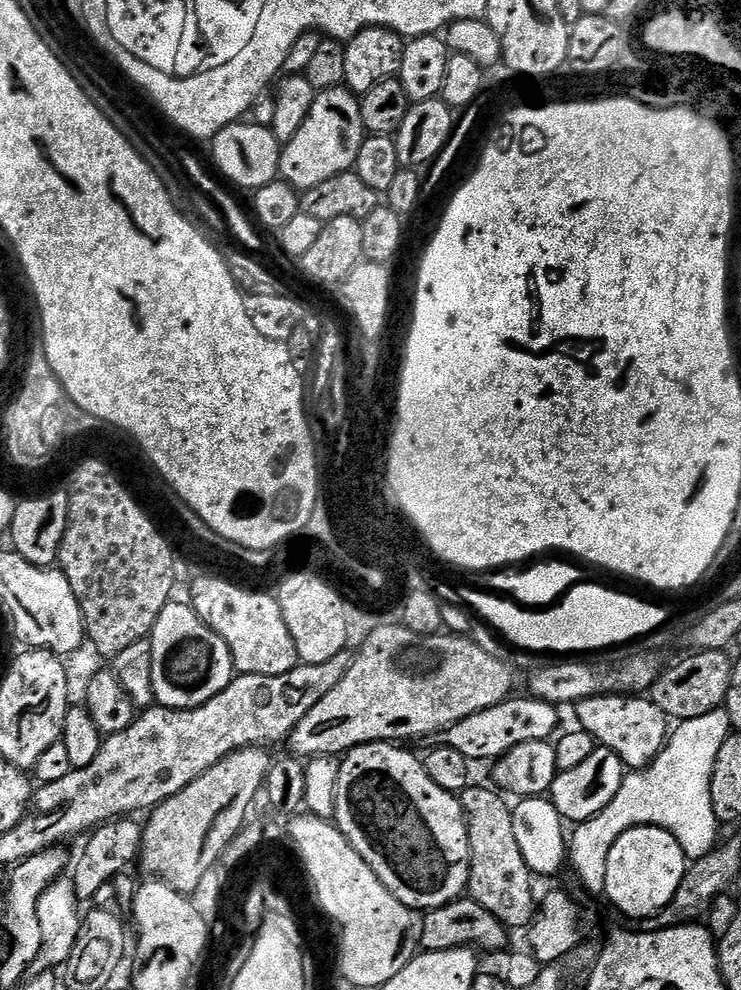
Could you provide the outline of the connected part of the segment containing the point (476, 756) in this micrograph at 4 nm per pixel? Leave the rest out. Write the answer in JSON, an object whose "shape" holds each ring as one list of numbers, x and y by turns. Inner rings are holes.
{"shape":[[530,694,523,695,513,695,498,706,490,706,478,714,470,714,470,718,462,718,462,722,454,722,454,726,444,729,442,743,458,750,469,762,495,762,514,750,514,746,522,746,522,742,552,740,557,735,561,709,550,702,535,700]]}

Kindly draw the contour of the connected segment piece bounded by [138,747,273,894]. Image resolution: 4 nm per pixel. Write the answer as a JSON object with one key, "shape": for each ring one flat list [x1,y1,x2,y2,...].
{"shape":[[263,747,258,748,243,748,237,752,231,752,226,758,222,758,214,766,210,766,210,770,206,770,198,778,194,778,194,782,190,782,190,786,186,786,182,790,178,790,178,794,174,794,170,798,166,798,161,804,156,805,155,808,151,809,150,815,152,816,143,825,144,837,140,843,140,854,138,857,138,864,141,864,146,871,149,872,149,877,159,878,163,883,166,883,175,888,177,892,183,892,185,894,195,893,196,887,202,879,202,876,209,869,215,869,217,867,216,859,219,856,223,857,226,853,227,846,229,842,240,832,241,828,244,827,246,821,249,819,250,814,248,814,248,807,256,800,256,795,259,797,261,795,262,789,264,787,264,779,268,777,268,771,272,769,273,757,271,755,267,756,265,749]]}

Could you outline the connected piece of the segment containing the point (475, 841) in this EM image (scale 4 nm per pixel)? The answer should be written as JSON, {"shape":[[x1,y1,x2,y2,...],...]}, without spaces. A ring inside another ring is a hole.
{"shape":[[475,784,459,793,470,842,467,895,478,902,478,906,490,910,490,914,494,914,494,918,498,918,505,928,527,929,536,918,538,896,536,900,536,888,532,885,534,874,526,866,526,858,522,858,522,850,514,834,513,805,507,804,495,787,483,788]]}

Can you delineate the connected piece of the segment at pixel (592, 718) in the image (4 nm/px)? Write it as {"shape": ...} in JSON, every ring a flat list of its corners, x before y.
{"shape":[[595,696,575,705,576,720,581,729,595,738,603,747,614,750,622,758,625,769,648,767,663,750,670,735,670,717,651,698,644,696]]}

